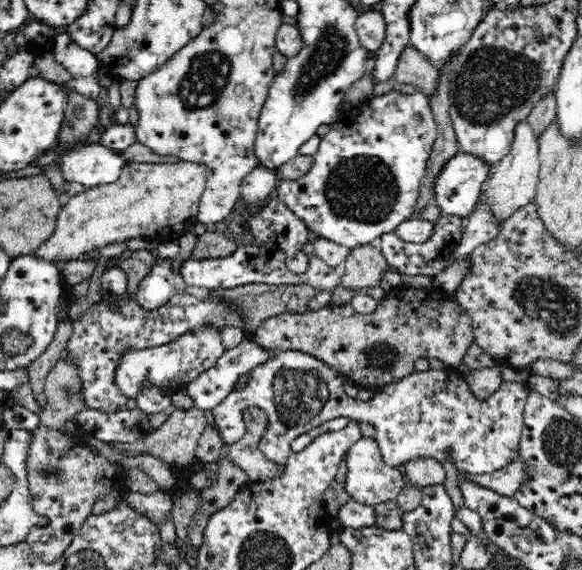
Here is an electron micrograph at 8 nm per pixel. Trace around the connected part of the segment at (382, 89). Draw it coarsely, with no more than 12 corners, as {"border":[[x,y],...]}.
{"border":[[408,44],[394,78],[374,85],[373,97],[390,84],[412,85],[427,97],[436,93],[440,70]]}

